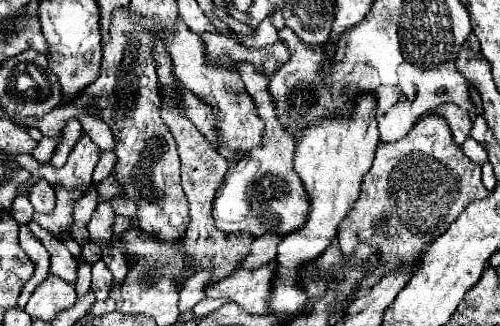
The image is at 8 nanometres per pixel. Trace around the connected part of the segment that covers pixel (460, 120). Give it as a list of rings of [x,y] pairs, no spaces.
[[[440,104],[440,108],[434,108],[432,112],[446,116],[448,126],[452,128],[452,134],[454,134],[456,144],[462,144],[466,138],[470,138],[472,120],[470,120],[468,112],[464,112],[462,108],[456,108],[454,104]]]

